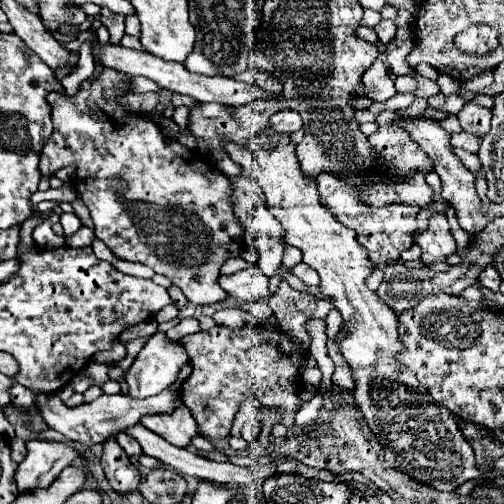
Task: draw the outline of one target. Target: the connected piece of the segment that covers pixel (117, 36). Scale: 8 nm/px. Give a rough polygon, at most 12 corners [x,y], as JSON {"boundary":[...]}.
{"boundary":[[101,9],[101,23],[110,42],[121,45],[125,16]]}

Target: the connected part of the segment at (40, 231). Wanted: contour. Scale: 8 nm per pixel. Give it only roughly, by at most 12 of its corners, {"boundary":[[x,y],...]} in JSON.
{"boundary":[[41,223],[33,231],[38,247],[54,249],[65,245],[49,223]]}

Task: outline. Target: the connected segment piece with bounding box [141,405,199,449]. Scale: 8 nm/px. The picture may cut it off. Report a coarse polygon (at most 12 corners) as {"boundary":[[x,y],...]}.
{"boundary":[[183,405],[171,415],[147,415],[141,425],[181,449],[199,435]]}

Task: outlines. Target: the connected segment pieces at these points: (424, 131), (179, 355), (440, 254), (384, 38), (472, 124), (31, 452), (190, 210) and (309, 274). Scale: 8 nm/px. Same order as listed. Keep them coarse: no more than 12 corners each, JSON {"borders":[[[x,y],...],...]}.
{"borders":[[[435,119],[397,123],[433,161],[441,197],[461,229],[483,231],[487,219],[475,175],[451,153],[451,135]],[[155,333],[125,373],[145,399],[177,381],[187,355]],[[443,211],[415,237],[429,265],[457,253]],[[383,19],[375,31],[381,43],[395,37],[395,23]],[[467,103],[459,123],[467,133],[489,133],[491,109]],[[31,439],[17,491],[47,489],[75,457],[65,443]],[[105,69],[49,93],[39,169],[117,259],[193,305],[229,295],[231,183],[117,97]],[[305,263],[291,269],[305,285],[319,285],[317,273],[309,269]]]}

